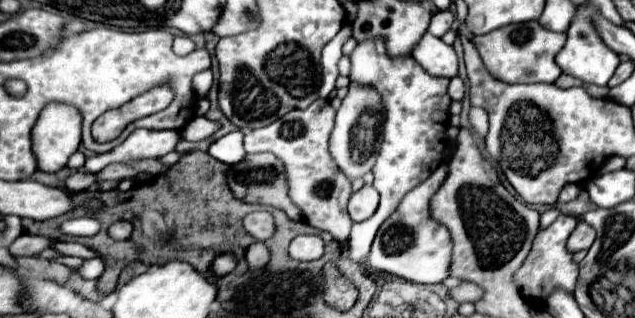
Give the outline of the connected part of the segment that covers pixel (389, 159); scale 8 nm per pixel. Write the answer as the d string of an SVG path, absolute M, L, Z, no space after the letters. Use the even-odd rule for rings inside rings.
M372 38L368 42L358 42L358 46L354 48L354 52L350 54L352 60L352 72L350 72L350 80L360 82L360 84L372 84L376 86L376 90L382 94L384 98L384 106L386 110L386 118L384 119L384 132L382 132L382 143L380 152L374 164L374 188L380 192L380 206L376 210L376 214L360 224L352 226L350 232L350 260L362 262L372 246L372 240L380 228L380 224L398 208L398 204L402 202L402 198L420 182L424 182L442 162L442 154L446 150L446 128L448 128L448 108L450 108L450 96L446 94L448 90L448 78L438 78L428 74L412 56L404 56L404 58L390 58L388 50L384 48L384 38Z

